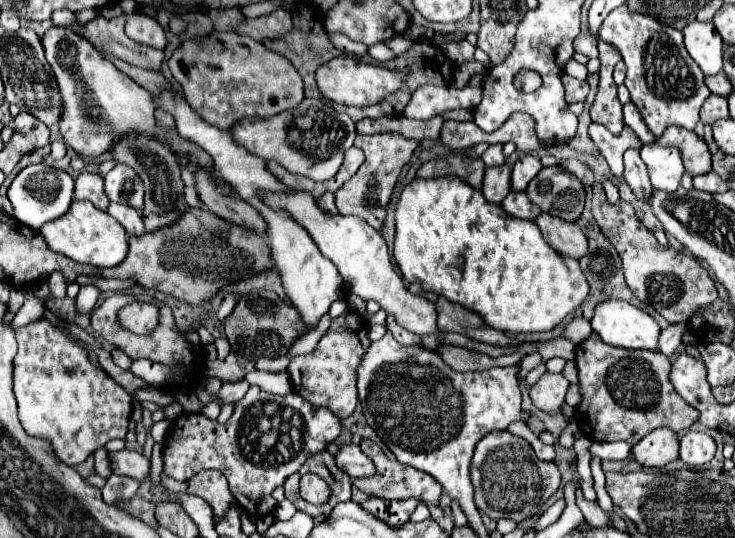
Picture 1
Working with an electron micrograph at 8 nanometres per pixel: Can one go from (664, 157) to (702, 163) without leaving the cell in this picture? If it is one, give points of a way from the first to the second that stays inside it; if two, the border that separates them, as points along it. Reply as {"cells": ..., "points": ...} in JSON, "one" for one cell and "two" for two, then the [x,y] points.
{"cells":"two","points":[[656,141],[658,145],[666,147],[677,147],[680,150],[685,172]]}

